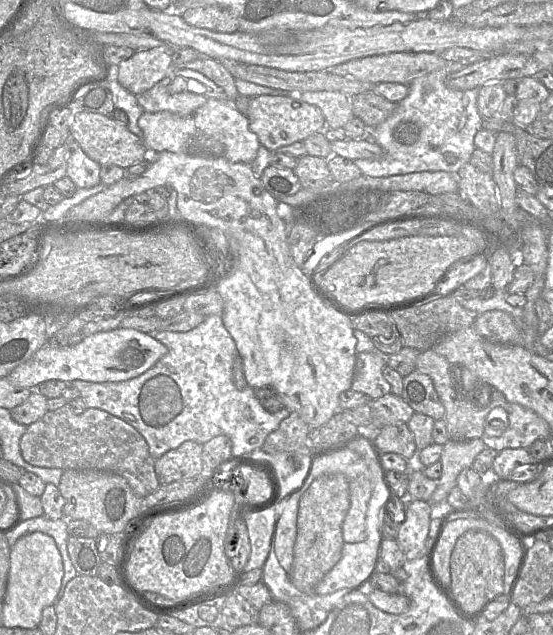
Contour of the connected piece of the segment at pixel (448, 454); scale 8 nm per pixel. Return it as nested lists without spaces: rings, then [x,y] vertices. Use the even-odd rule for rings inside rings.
[[[449,440],[441,454],[442,475],[429,502],[433,507],[446,503],[448,494],[457,485],[458,475],[473,464],[475,457],[486,448],[483,440]]]

